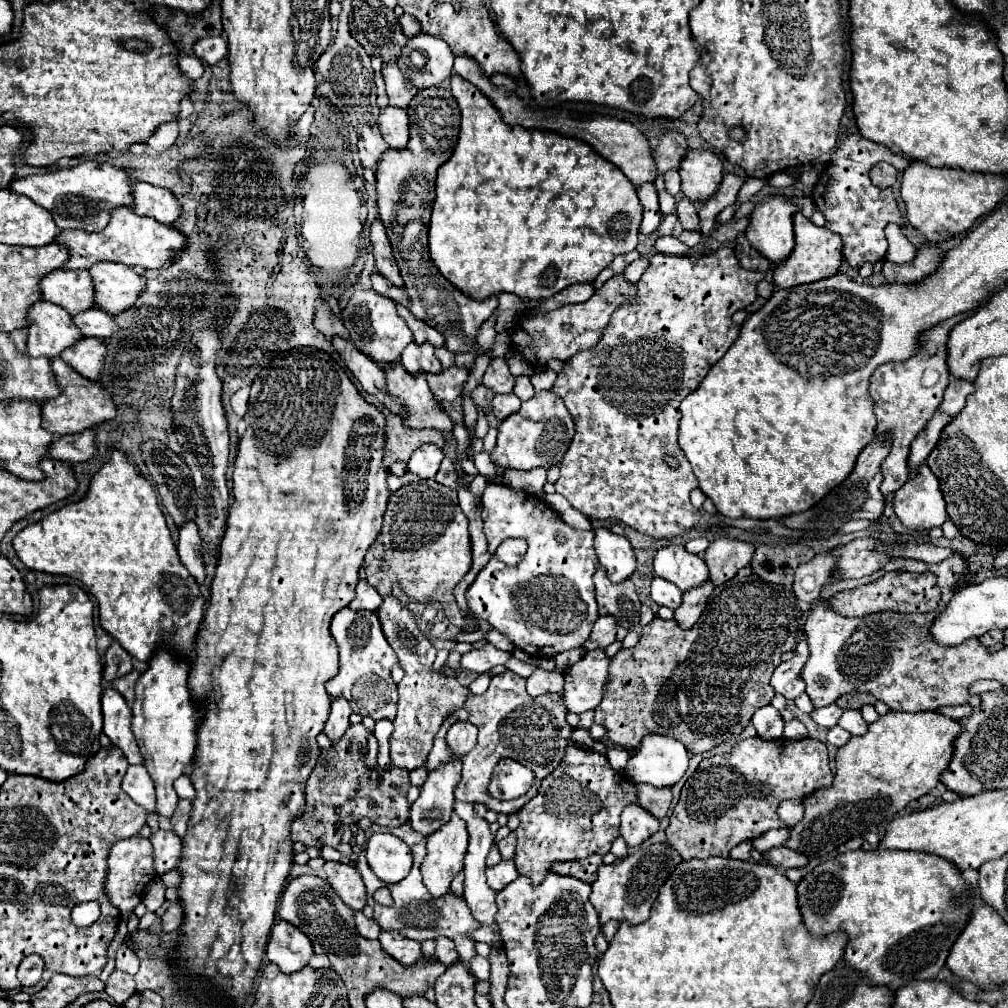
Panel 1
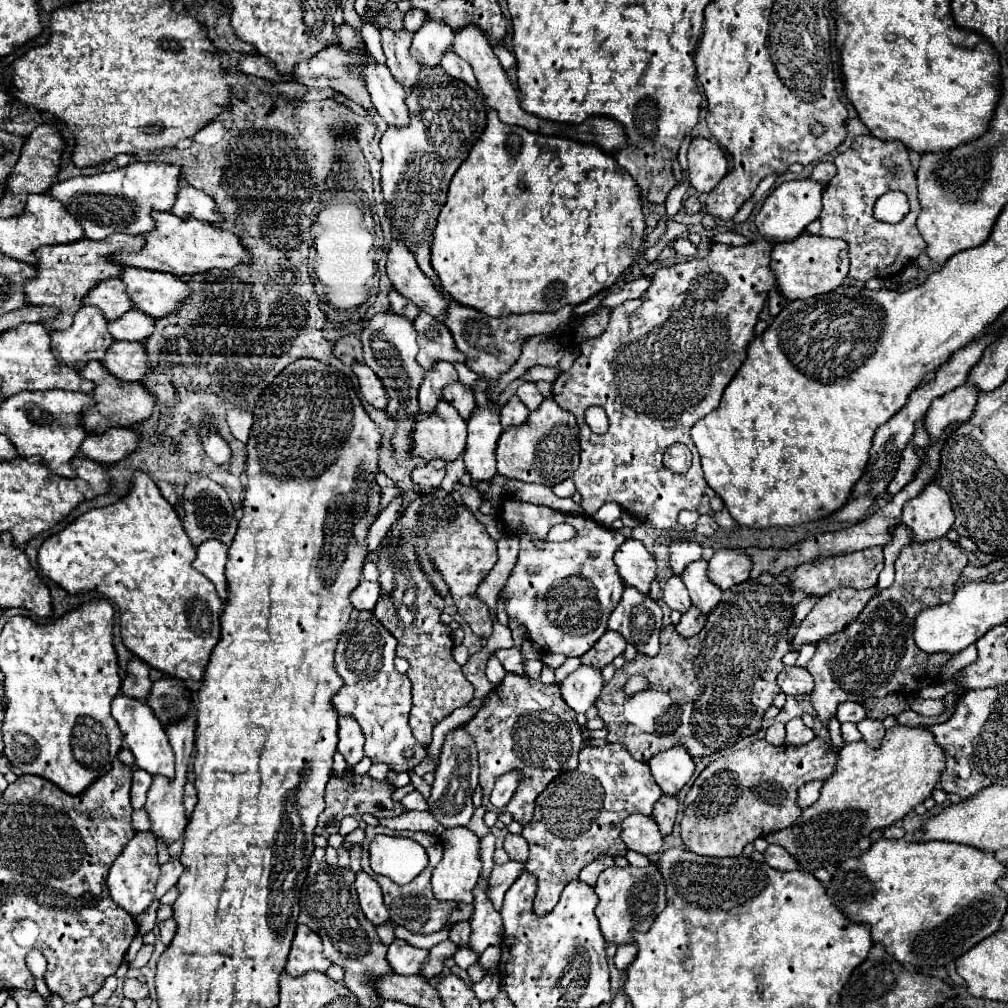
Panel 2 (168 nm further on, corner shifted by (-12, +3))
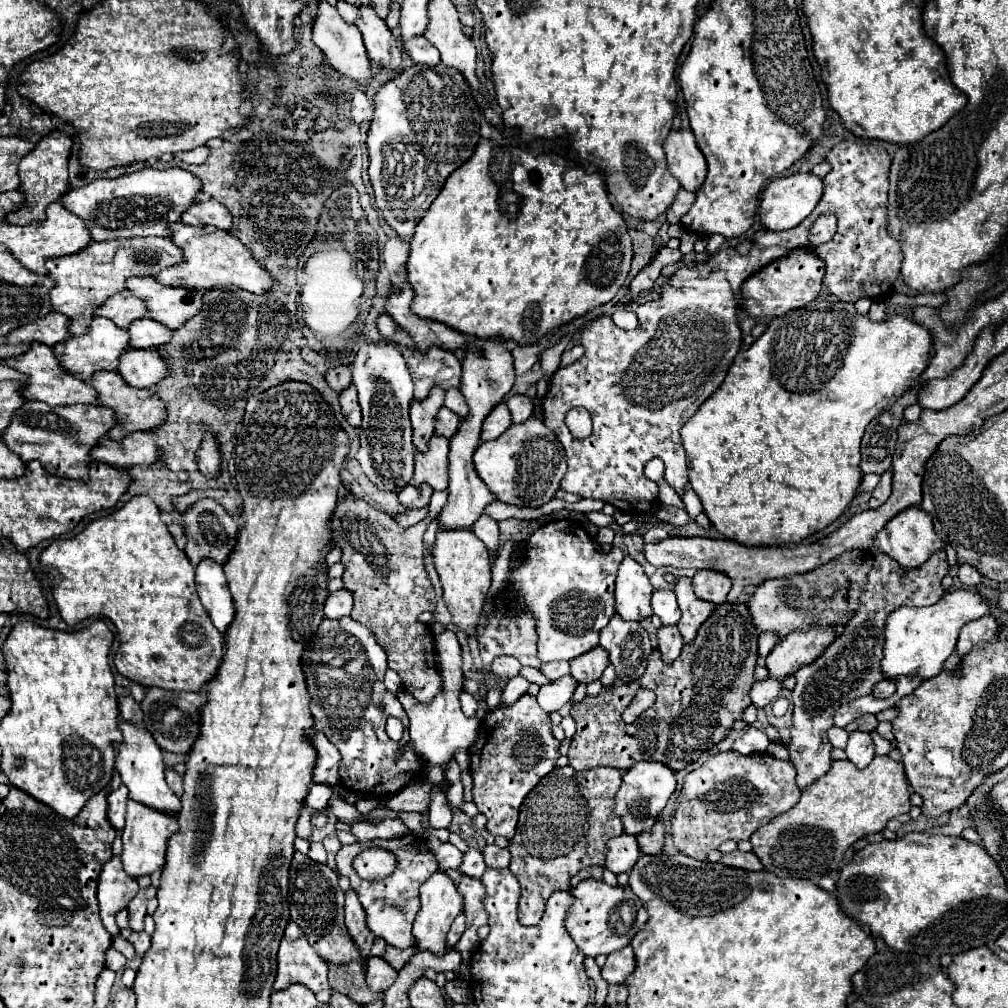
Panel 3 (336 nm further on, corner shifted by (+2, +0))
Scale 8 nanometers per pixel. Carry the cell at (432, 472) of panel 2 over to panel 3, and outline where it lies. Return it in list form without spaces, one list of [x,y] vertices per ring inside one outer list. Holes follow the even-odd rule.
[[[407,484],[399,492],[399,502],[405,504],[407,508],[423,508],[423,506],[427,506],[431,494],[433,494],[433,488],[429,488],[429,484],[421,484],[421,486]]]

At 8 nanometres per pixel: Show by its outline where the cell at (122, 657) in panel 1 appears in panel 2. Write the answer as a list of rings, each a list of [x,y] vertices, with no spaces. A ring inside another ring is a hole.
[[[133,659],[127,667],[127,677],[123,679],[121,693],[133,699],[145,701],[151,693],[151,679],[149,679],[149,665],[141,659]]]

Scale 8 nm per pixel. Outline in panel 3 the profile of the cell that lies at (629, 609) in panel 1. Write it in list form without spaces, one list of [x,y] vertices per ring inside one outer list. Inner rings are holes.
[[[613,614],[609,624],[599,632],[599,644],[609,652],[617,676],[623,680],[635,680],[643,676],[651,648],[649,634],[641,622],[629,622]]]

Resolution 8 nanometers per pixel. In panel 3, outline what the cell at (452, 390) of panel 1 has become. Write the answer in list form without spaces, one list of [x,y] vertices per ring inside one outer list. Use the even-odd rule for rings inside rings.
[[[445,406],[435,416],[435,432],[441,436],[451,438],[453,432],[457,432],[457,424],[459,424],[459,416]]]

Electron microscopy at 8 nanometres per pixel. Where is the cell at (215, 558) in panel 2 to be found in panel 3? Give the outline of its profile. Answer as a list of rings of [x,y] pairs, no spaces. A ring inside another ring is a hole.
[[[203,558],[195,566],[195,584],[199,598],[211,616],[213,626],[223,634],[233,620],[235,608],[221,564],[211,558]]]

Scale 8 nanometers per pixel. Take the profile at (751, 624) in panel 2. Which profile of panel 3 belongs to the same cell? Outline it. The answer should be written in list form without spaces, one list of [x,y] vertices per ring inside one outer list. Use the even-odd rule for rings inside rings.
[[[745,602],[719,604],[713,614],[701,624],[695,640],[683,646],[683,652],[677,660],[665,662],[661,652],[655,648],[649,656],[647,670],[641,678],[633,682],[621,682],[615,678],[613,686],[603,688],[597,696],[585,696],[581,702],[573,702],[571,716],[577,722],[577,732],[569,746],[569,766],[575,770],[595,768],[595,766],[613,766],[629,770],[639,760],[659,760],[671,770],[681,770],[689,762],[697,760],[703,752],[719,744],[733,730],[733,722],[743,716],[745,708],[751,706],[751,686],[755,684],[755,666],[757,666],[757,636],[759,630],[753,626],[749,606]],[[639,688],[651,688],[657,696],[657,702],[645,710],[633,724],[623,722],[621,714],[633,700]]]

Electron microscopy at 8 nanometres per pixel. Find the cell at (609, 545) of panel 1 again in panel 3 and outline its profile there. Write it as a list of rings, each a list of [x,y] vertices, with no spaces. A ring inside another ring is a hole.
[[[625,556],[615,580],[615,610],[625,620],[643,620],[653,614],[649,606],[651,592],[653,586],[641,564]]]

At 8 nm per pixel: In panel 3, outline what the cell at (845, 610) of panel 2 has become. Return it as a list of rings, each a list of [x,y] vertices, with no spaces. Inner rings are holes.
[[[817,624],[807,630],[793,630],[791,634],[787,634],[787,638],[777,642],[777,646],[765,660],[771,678],[783,680],[801,664],[811,664],[833,642],[833,638],[835,626]]]

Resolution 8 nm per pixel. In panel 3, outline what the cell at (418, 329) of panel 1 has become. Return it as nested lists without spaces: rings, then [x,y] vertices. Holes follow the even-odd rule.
[[[417,346],[415,348],[403,348],[403,358],[409,366],[411,378],[415,382],[415,398],[421,400],[429,392],[433,384],[441,386],[443,390],[451,386],[459,386],[461,378],[461,362],[459,358],[445,350],[431,346],[429,350],[421,352]]]

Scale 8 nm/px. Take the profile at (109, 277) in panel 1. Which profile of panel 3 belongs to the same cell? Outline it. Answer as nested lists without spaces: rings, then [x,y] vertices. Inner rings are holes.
[[[129,278],[127,290],[145,302],[149,318],[165,324],[171,330],[193,318],[203,304],[201,290],[163,286],[157,284],[153,278]]]

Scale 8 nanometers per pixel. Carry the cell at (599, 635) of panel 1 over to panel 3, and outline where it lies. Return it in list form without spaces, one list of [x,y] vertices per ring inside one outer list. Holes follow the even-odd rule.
[[[597,646],[593,650],[589,650],[585,656],[577,656],[571,664],[571,674],[577,678],[577,682],[583,682],[583,684],[589,684],[597,678],[601,678],[605,666],[609,664],[609,658],[607,658],[607,652]]]

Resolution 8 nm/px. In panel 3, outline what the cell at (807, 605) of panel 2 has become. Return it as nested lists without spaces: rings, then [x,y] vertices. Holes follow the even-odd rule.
[[[761,632],[759,634],[759,662],[763,662],[763,658],[773,650],[777,640],[779,638],[775,632]]]

